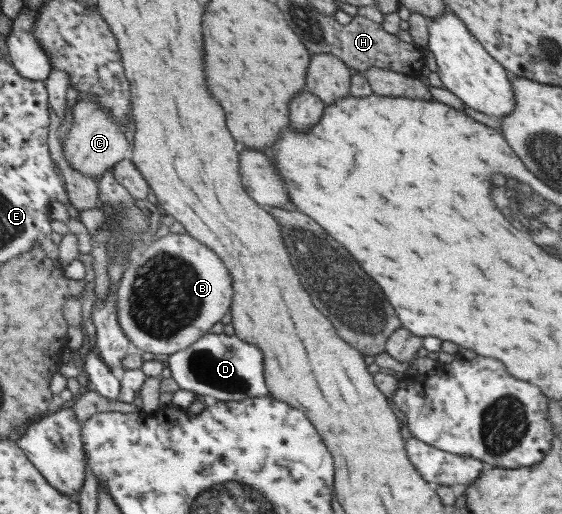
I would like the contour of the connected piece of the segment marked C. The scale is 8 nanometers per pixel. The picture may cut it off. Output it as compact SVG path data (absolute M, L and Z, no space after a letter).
M94 94L84 96L88 98L81 99L72 110L74 121L72 121L72 126L62 145L64 146L64 156L66 156L66 160L70 162L70 166L74 166L76 170L86 175L102 177L106 171L130 156L130 141L128 141L128 137L124 135L124 130L122 130L122 126L120 126L120 122L114 120L112 112L105 111L103 105L99 103L98 100L92 98Z

